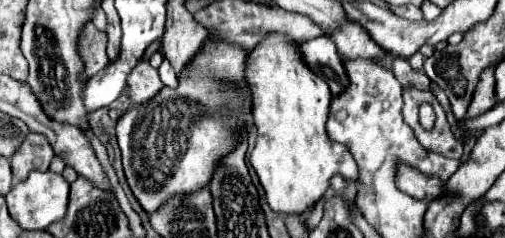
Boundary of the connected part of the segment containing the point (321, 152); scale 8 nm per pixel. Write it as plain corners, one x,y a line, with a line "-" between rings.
277,33
261,41
259,47
249,53
247,83
253,93
253,121
259,133
251,153
251,165
275,213
311,211
331,187
333,175
359,183
359,169
353,155
347,147
331,141
325,131
333,99
329,85
305,65
295,41

